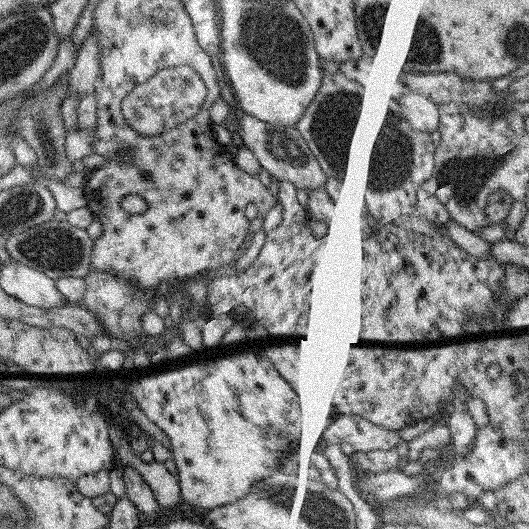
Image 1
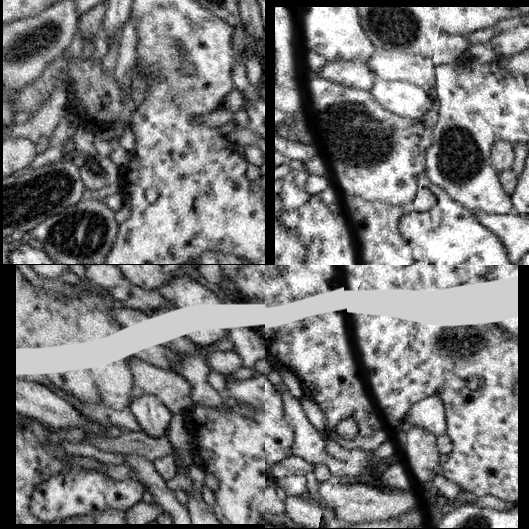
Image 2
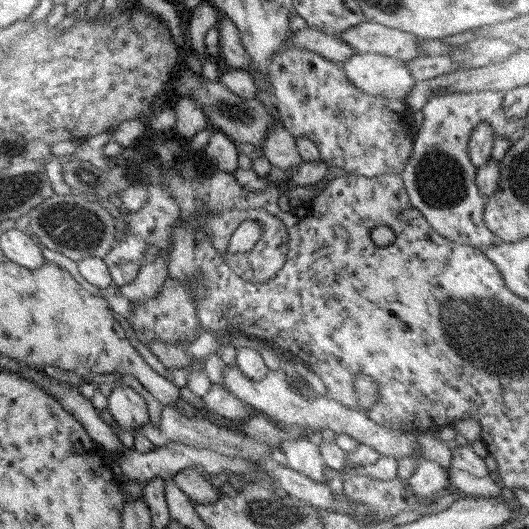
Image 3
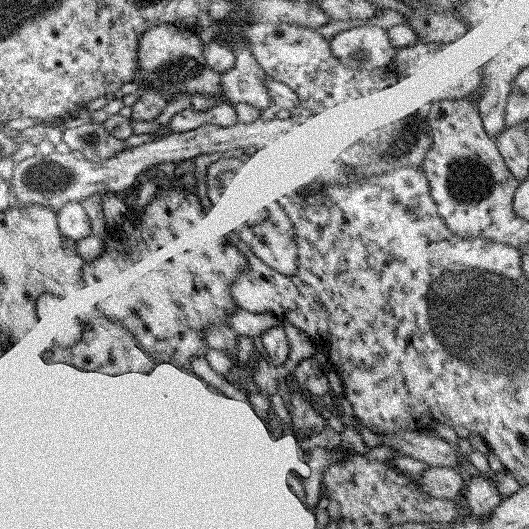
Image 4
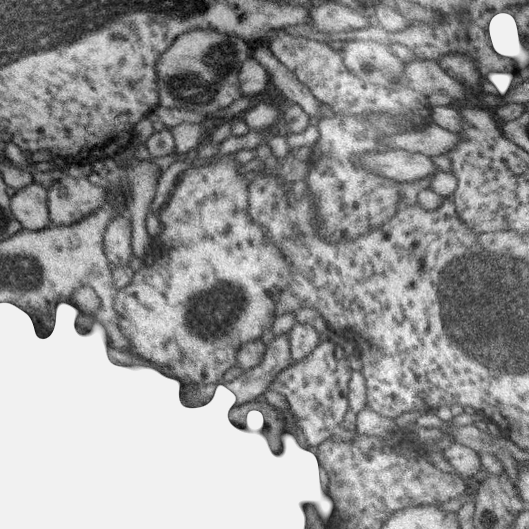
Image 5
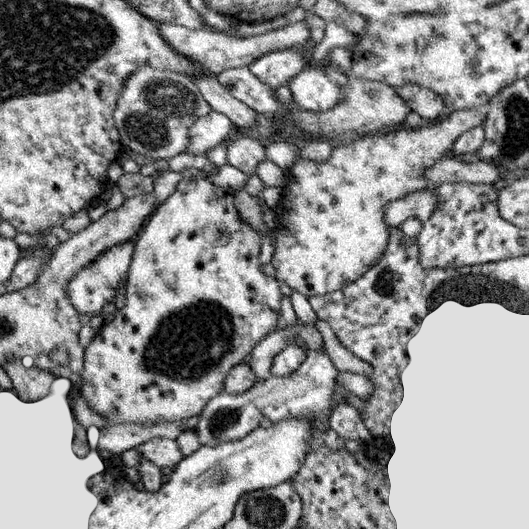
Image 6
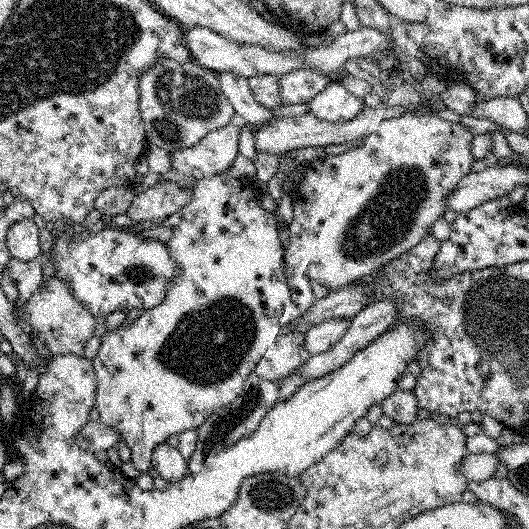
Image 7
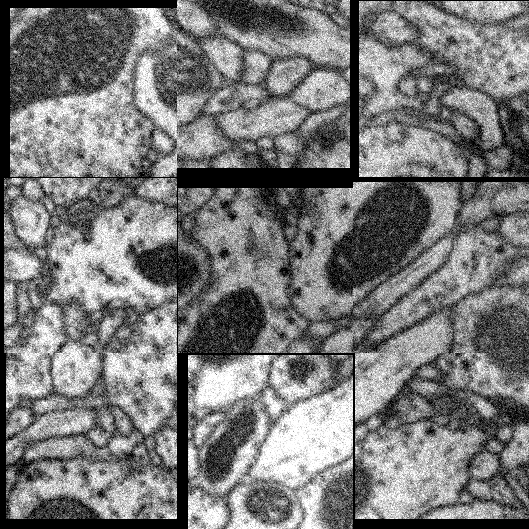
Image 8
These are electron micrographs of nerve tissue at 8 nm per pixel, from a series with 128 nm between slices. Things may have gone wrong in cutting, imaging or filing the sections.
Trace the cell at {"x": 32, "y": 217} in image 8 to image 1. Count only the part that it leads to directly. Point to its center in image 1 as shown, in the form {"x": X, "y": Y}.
{"x": 22, "y": 282}

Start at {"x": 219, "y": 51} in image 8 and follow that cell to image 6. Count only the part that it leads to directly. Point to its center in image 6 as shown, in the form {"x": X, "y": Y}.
{"x": 219, "y": 100}

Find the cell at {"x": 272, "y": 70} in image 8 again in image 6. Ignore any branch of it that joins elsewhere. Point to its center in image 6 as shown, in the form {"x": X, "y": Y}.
{"x": 276, "y": 68}

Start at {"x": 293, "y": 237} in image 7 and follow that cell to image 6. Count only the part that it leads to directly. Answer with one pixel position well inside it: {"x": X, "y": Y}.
{"x": 332, "y": 233}

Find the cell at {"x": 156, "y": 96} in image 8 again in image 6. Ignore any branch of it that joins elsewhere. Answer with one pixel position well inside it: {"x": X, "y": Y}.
{"x": 156, "y": 106}

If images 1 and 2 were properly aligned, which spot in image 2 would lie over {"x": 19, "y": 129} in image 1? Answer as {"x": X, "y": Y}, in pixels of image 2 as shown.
{"x": 46, "y": 118}

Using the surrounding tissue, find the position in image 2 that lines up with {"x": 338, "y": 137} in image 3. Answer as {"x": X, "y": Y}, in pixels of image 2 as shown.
{"x": 341, "y": 151}

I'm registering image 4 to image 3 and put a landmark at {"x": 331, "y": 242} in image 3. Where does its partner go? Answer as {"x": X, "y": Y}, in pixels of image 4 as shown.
{"x": 342, "y": 237}

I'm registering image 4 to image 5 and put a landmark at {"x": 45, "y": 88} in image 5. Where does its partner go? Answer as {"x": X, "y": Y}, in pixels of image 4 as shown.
{"x": 24, "y": 75}

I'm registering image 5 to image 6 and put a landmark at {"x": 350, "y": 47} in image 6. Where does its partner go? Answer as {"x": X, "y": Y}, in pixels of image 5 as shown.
{"x": 395, "y": 24}

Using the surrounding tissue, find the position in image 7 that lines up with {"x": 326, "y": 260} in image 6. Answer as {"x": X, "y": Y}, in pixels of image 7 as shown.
{"x": 352, "y": 236}

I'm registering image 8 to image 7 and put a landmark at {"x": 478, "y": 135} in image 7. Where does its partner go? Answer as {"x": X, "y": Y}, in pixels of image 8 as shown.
{"x": 479, "y": 147}

